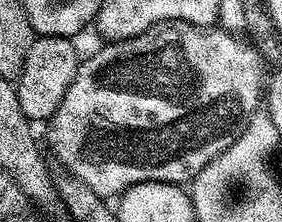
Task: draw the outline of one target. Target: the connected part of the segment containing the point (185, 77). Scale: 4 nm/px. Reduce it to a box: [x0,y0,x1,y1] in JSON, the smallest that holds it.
[47,20,265,198]

